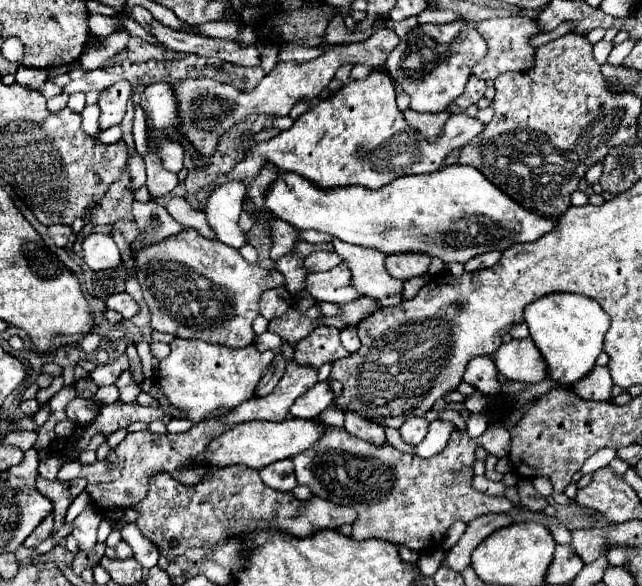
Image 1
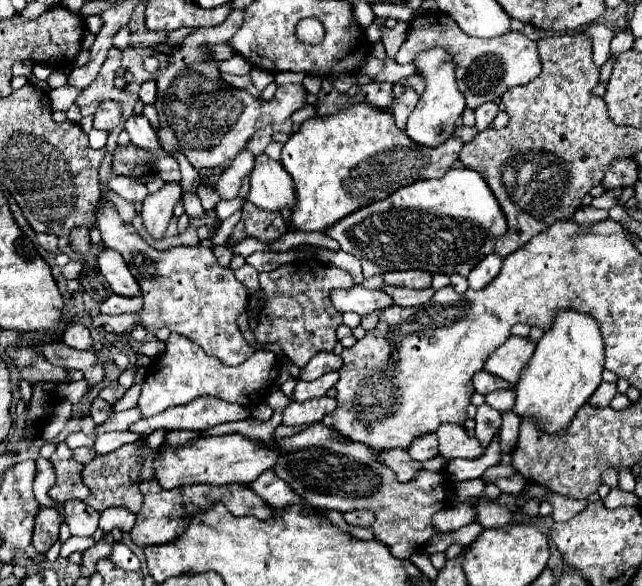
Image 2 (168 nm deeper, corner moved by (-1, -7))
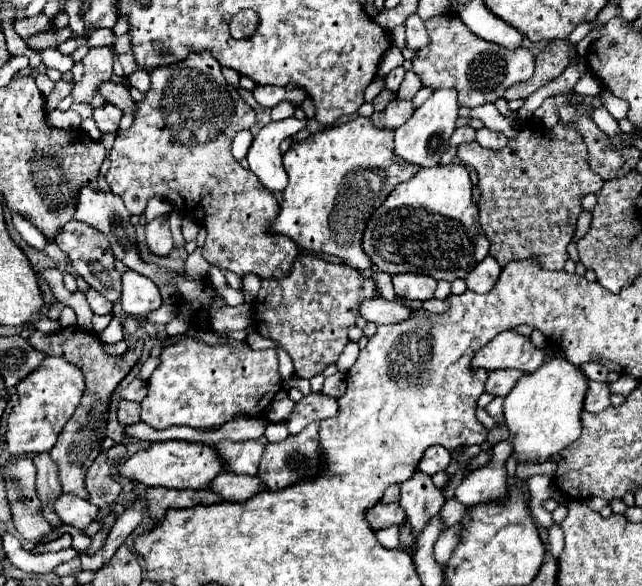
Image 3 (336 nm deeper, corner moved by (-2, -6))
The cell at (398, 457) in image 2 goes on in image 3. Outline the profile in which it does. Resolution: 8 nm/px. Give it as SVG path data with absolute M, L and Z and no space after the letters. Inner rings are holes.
M416 470L416 474L412 474L412 478L408 478L404 484L400 484L400 488L402 488L400 506L406 510L408 522L412 524L412 528L418 534L424 528L424 524L440 512L446 498L444 498L442 490L438 490L432 484L432 478L420 470Z

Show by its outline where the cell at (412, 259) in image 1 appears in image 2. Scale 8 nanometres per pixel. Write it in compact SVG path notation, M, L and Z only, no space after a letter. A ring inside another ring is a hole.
M391 271L385 273L383 279L391 287L407 287L407 289L431 287L431 275L427 275L427 271Z

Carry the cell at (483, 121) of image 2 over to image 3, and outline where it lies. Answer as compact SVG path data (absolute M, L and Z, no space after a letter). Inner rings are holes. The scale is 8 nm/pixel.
M486 126L478 128L476 130L476 142L480 142L482 146L488 146L488 148L504 148L504 144L508 142L508 138L502 134L502 132L496 132L496 130L490 130Z

